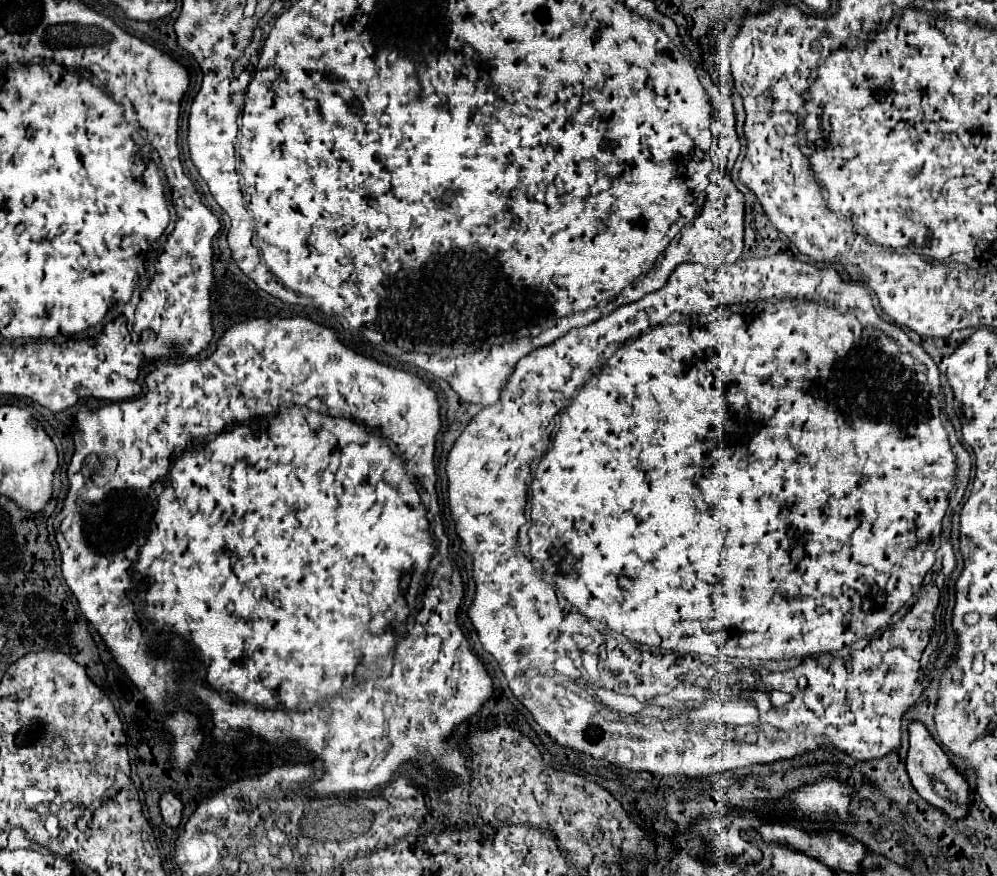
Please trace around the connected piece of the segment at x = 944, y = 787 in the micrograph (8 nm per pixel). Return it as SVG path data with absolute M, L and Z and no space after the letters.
M913 722L909 726L909 756L907 756L907 772L913 782L917 794L931 804L933 808L941 810L949 818L963 820L969 816L969 784L963 772L947 758L941 746L931 738L929 730L921 722Z

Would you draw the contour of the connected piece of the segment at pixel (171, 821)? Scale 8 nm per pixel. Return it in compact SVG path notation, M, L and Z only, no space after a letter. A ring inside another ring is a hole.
M167 792L167 794L163 794L159 806L161 806L161 816L163 816L165 824L171 828L177 828L181 824L181 812L183 812L181 800L173 792Z

